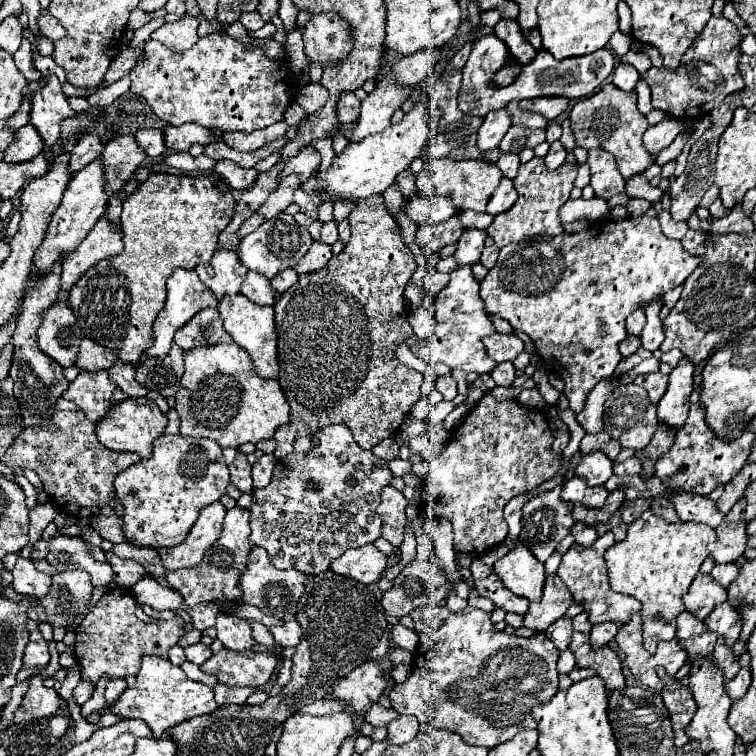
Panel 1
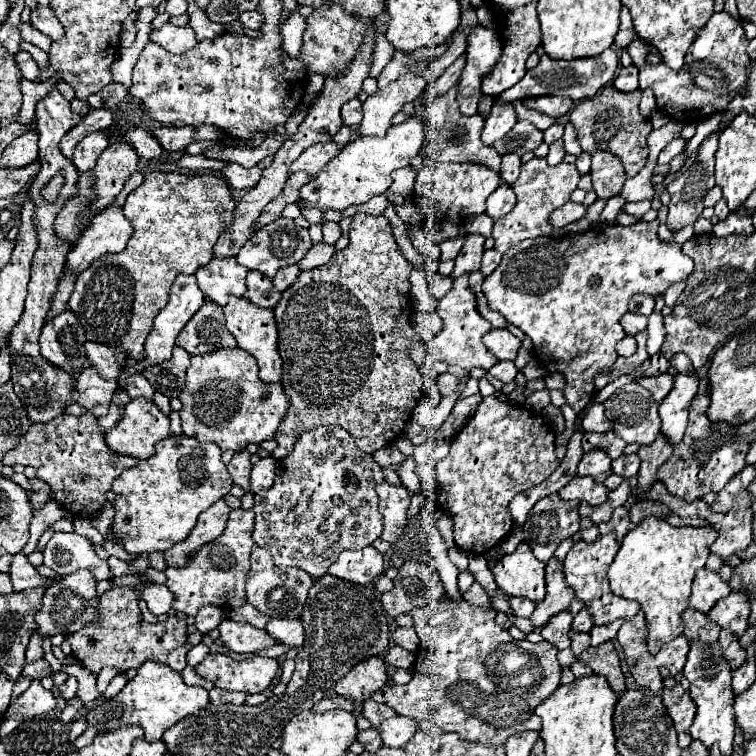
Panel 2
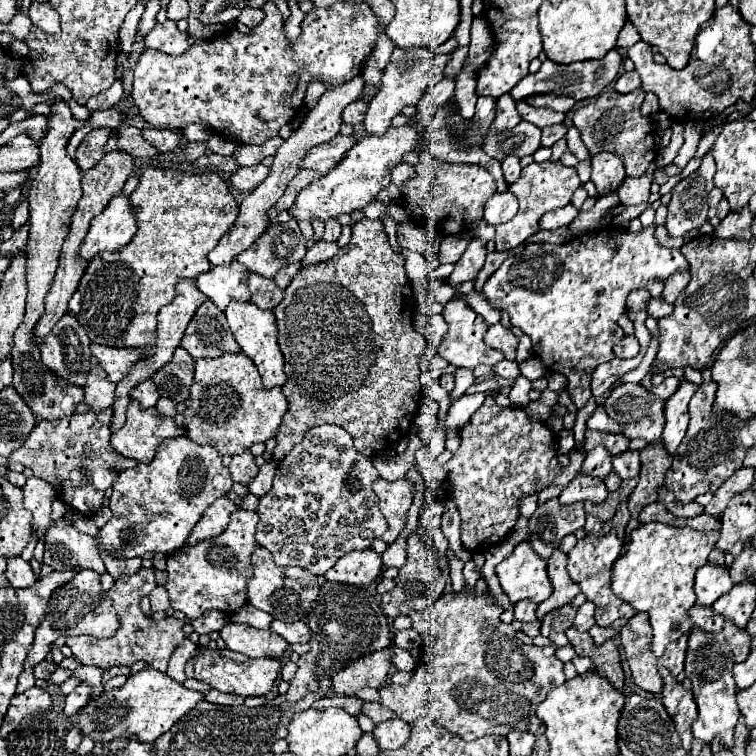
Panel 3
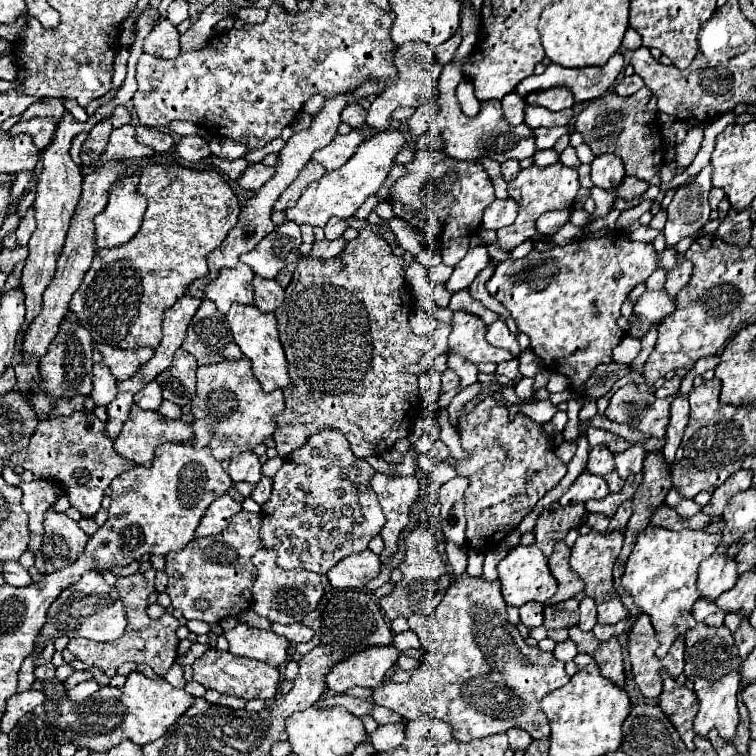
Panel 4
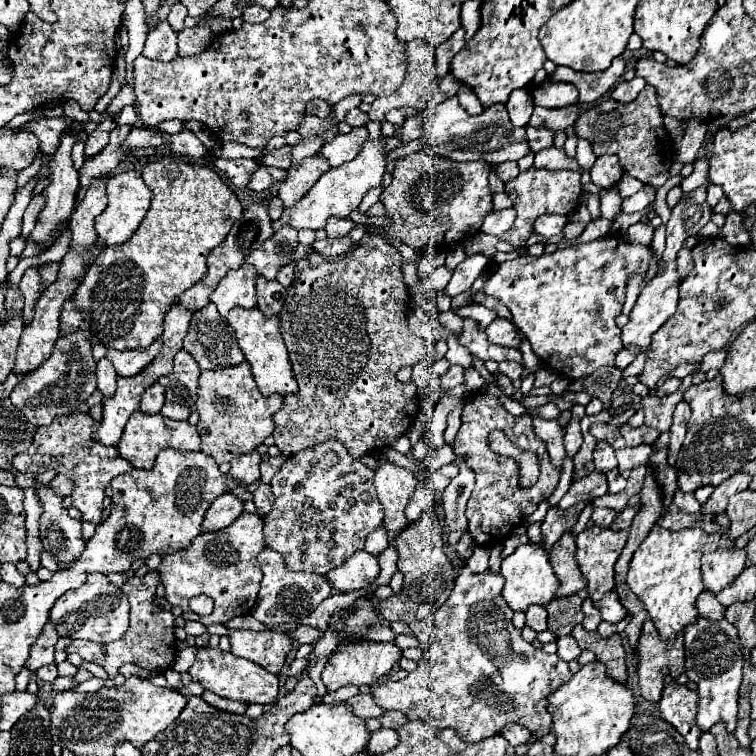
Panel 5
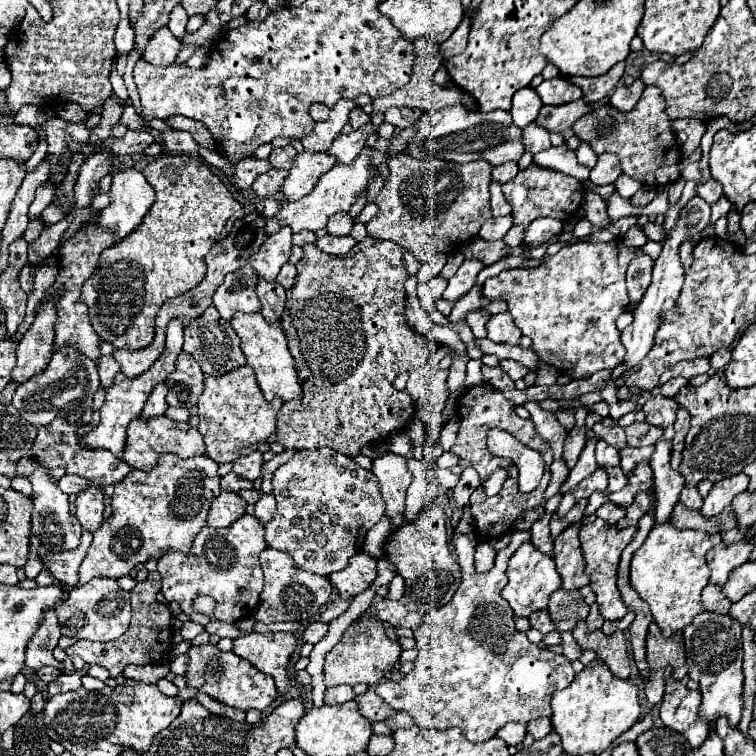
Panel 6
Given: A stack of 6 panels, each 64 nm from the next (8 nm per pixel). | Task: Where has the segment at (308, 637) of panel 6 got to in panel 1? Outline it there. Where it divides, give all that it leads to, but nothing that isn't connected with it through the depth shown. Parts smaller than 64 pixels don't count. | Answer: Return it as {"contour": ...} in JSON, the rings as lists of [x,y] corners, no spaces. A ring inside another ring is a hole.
{"contour":[[[288,620],[282,626],[272,626],[270,634],[274,636],[276,644],[280,644],[284,648],[286,646],[298,646],[298,642],[302,638],[302,630],[300,630],[300,624],[296,620]]]}

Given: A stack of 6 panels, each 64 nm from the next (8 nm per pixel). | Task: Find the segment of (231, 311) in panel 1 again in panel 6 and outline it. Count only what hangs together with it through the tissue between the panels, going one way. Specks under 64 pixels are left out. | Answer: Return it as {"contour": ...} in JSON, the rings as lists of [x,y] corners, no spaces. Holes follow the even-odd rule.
{"contour":[[[238,312],[232,318],[232,328],[236,330],[236,334],[240,338],[240,346],[242,346],[242,352],[246,356],[248,364],[256,372],[256,380],[258,380],[258,386],[260,386],[264,398],[268,402],[276,396],[282,398],[284,402],[298,400],[302,396],[302,388],[300,388],[300,380],[298,380],[298,372],[296,372],[292,354],[286,346],[286,336],[282,332],[280,322],[272,322],[272,324],[266,322],[260,312],[256,312],[256,314]]]}

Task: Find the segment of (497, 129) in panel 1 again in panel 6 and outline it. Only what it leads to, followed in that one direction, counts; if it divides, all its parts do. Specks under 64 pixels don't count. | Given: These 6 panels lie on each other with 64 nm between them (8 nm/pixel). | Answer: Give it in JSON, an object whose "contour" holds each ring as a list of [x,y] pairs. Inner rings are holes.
{"contour":[[[526,86],[526,88],[520,88],[516,94],[514,94],[514,100],[512,100],[512,120],[518,128],[524,128],[528,126],[530,122],[536,120],[536,114],[540,112],[542,108],[542,100],[540,96],[536,96],[536,90]]]}

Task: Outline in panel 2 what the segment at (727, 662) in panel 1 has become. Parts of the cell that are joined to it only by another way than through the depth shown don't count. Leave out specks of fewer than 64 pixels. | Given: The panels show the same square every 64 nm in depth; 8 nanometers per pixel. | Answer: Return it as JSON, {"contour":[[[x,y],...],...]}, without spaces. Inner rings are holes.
{"contour":[[[720,632],[720,644],[722,644],[722,650],[732,666],[732,670],[740,668],[746,660],[746,650],[740,646],[738,642],[738,636],[732,636],[732,632]]]}

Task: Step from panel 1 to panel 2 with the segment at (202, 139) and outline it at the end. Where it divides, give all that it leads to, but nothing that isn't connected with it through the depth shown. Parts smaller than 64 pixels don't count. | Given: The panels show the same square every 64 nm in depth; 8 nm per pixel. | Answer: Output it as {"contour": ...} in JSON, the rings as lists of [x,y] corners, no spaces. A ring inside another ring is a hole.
{"contour":[[[162,126],[162,128],[152,130],[152,134],[156,136],[156,140],[160,140],[160,146],[166,152],[176,152],[176,150],[182,150],[184,146],[188,146],[192,142],[194,128],[192,126],[184,126],[184,128]]]}

